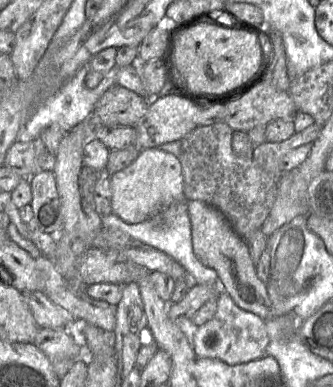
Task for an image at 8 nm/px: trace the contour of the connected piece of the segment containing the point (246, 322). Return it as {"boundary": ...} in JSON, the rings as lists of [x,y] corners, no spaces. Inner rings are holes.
{"boundary":[[[225,290],[218,297],[213,318],[198,326],[193,335],[193,349],[197,358],[217,359],[228,365],[244,364],[262,358],[268,344],[265,320],[240,308]]]}

